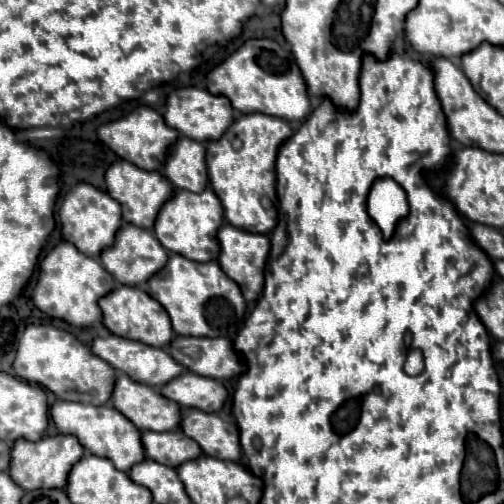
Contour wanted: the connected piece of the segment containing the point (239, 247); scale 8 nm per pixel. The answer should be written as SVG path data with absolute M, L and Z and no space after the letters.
M223 224L219 234L219 244L221 244L221 254L219 254L219 264L231 280L235 280L243 290L243 298L247 302L257 302L261 292L263 292L263 280L265 280L265 264L269 256L269 238L263 234L249 234L243 232L231 224Z

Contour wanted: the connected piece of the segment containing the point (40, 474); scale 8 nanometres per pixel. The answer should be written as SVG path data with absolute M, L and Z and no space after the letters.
M71 434L45 436L37 442L17 440L13 444L13 452L11 452L9 474L23 490L65 488L67 486L67 472L71 472L71 464L75 464L75 460L79 460L79 456L83 456L83 454L85 454L85 448Z

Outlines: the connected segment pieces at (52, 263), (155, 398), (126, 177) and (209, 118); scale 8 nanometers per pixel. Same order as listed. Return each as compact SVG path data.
M59 242L43 258L41 270L43 274L33 292L33 304L41 312L45 312L51 318L59 318L71 326L77 326L77 328L87 328L93 322L101 320L101 310L97 302L99 298L107 296L107 292L115 288L115 280L97 260L81 254L69 242Z
M127 374L117 376L111 402L141 432L145 430L163 432L181 428L179 404L167 400L157 388L131 380Z
M117 160L109 166L109 170L105 172L105 182L107 182L107 192L111 198L115 198L121 204L123 210L123 220L129 224L135 224L139 228L147 228L151 230L155 224L155 216L159 212L159 208L175 194L173 184L163 178L161 172L147 172L137 168L135 164L127 162L127 160Z
M187 86L187 88L177 88L167 96L167 112L165 120L171 128L175 128L181 136L187 136L197 142L207 142L207 140L219 140L223 132L231 126L233 120L233 106L225 96L213 96L207 90Z

